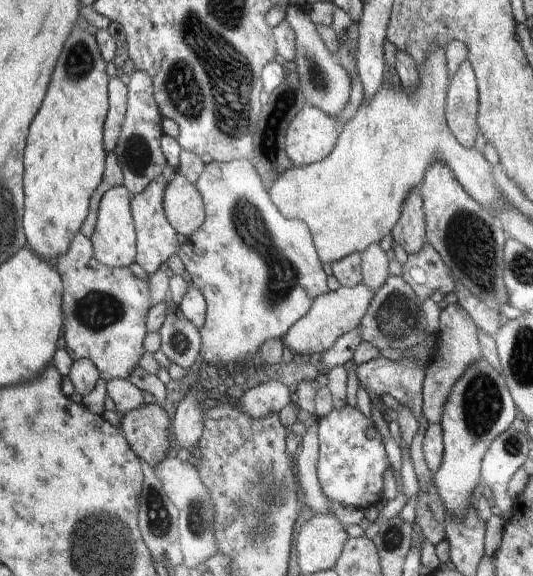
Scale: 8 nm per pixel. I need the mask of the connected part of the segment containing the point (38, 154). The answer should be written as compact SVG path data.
M83 21L75 24L64 46L47 86L45 100L29 126L24 152L23 232L28 240L28 247L45 260L57 258L59 254L65 254L69 250L73 237L81 230L87 218L91 196L101 182L106 163L103 127L109 106L105 59L99 52L92 28Z

